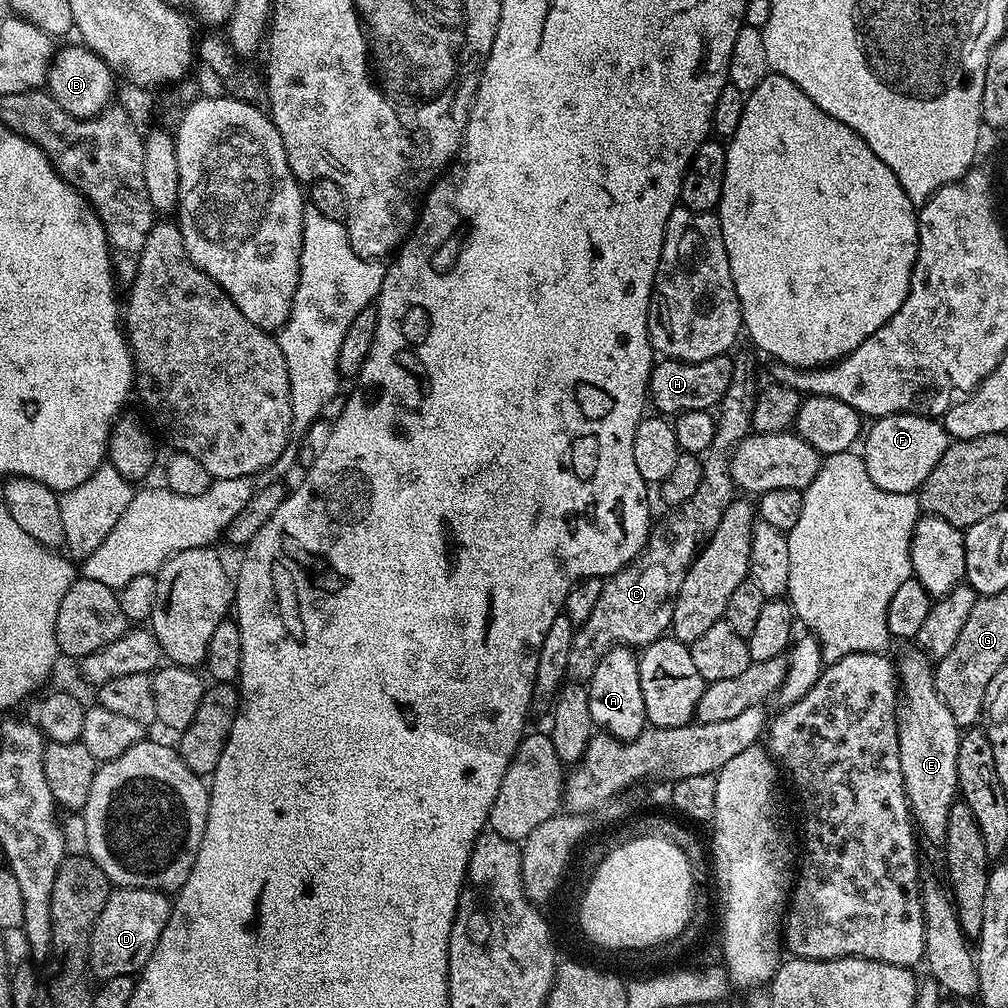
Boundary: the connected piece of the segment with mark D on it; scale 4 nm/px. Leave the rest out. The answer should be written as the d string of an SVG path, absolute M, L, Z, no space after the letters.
M113 887L90 934L88 967L91 975L103 982L110 978L135 977L139 974L146 962L150 962L150 954L154 954L154 946L158 946L158 938L162 938L162 930L166 930L171 913L172 900L163 892Z

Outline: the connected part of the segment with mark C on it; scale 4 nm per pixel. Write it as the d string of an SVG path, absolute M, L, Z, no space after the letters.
M742 348L730 358L724 396L716 407L717 427L701 461L703 476L697 490L693 497L671 509L662 520L657 519L649 531L644 549L625 568L603 581L601 594L590 616L575 629L572 637L568 671L573 677L591 676L598 662L614 647L643 650L671 629L674 602L688 567L714 530L718 530L722 514L736 498L729 462L737 445L751 435L754 402L760 389L760 382L756 380L757 353L753 349Z

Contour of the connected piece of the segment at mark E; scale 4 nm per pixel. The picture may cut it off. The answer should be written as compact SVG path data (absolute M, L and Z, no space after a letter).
M911 650L898 660L898 762L904 779L904 793L908 796L908 811L919 835L936 846L943 845L946 838L946 818L950 818L950 806L958 799L958 746L962 728L956 724L954 715L940 699L935 688L934 664L919 650Z

